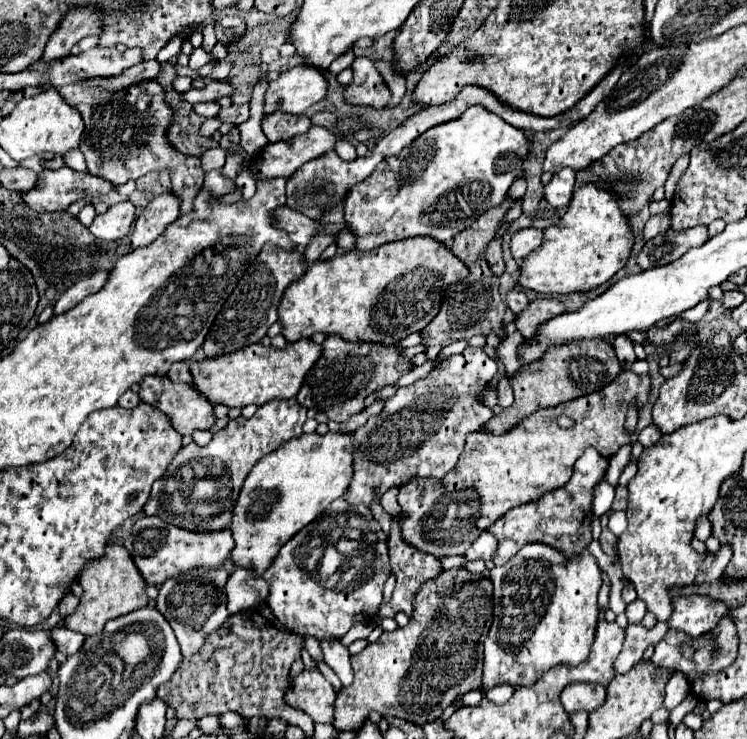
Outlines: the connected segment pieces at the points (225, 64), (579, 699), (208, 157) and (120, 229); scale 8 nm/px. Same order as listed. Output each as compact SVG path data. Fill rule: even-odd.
M223 58L223 60L217 62L217 66L215 66L215 70L209 74L209 78L211 78L211 80L227 80L227 78L229 78L229 72L231 72L231 62L229 62L227 58Z
M577 682L577 684L569 684L561 692L561 704L567 712L577 712L577 710L593 712L603 706L605 696L607 696L607 692L603 686Z
M221 146L205 150L203 156L201 156L201 168L203 168L205 172L209 172L209 170L213 170L213 168L223 168L223 164L225 164L225 154L227 154L227 152L225 152Z
M121 202L111 206L105 214L95 216L89 226L91 234L101 240L119 240L129 234L135 220L135 206L131 202Z

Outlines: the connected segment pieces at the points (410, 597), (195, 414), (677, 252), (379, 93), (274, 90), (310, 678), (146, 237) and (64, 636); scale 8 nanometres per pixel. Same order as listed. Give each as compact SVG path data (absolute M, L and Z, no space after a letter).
M397 514L397 516L391 520L391 530L389 530L389 538L387 538L389 558L391 558L391 570L393 570L395 576L397 576L397 586L395 586L395 590L393 590L391 602L383 602L383 604L381 604L379 616L391 616L391 618L393 618L397 612L405 612L407 616L411 616L411 614L413 614L413 600L415 600L419 588L421 588L427 580L437 578L437 576L443 572L441 560L439 560L437 556L433 556L433 554L425 554L425 552L417 550L415 546L407 544L407 542L403 540L401 530L403 530L403 514Z
M147 376L141 382L139 396L141 400L151 402L151 406L157 406L161 412L165 412L171 418L173 428L177 428L181 434L193 434L195 430L211 430L215 424L213 406L209 406L209 400L191 384L175 384L169 378Z
M695 226L681 232L667 230L667 234L653 238L653 242L645 242L643 250L637 254L637 262L643 270L663 266L681 258L689 248L703 246L707 240L709 240L707 226Z
M359 56L353 62L353 80L351 86L345 92L345 98L351 104L367 104L381 108L391 100L391 90L381 78L379 72L375 72L375 66L369 58Z
M301 64L285 70L269 84L265 94L265 114L275 110L303 114L311 104L329 94L329 80L313 66Z
M303 670L287 690L287 702L305 710L313 722L333 722L337 692L319 670Z
M163 192L155 196L141 216L135 222L135 230L131 236L133 248L139 246L149 246L159 234L165 232L165 228L179 218L181 212L181 198L175 196L173 192Z
M61 628L57 630L57 634L53 634L53 638L57 638L57 650L63 652L65 656L73 656L81 650L81 646L85 644L85 636L79 632L73 632L69 628Z

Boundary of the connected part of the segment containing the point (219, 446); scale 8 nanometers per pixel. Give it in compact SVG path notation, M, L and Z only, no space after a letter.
M271 400L251 418L235 418L219 430L207 446L191 442L183 446L167 466L165 474L153 484L143 508L147 516L161 516L165 522L187 530L217 530L231 524L233 506L251 468L283 442L303 434L307 408L293 400Z

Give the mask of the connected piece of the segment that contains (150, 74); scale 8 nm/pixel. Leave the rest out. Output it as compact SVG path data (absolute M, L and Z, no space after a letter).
M147 60L147 62L139 62L137 66L129 68L127 72L107 78L107 80L97 80L97 84L101 84L107 90L119 90L119 88L127 88L131 84L137 84L141 80L147 78L155 78L161 72L161 62L159 60Z

